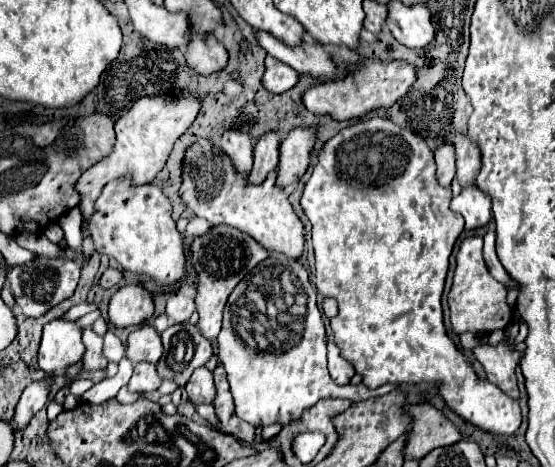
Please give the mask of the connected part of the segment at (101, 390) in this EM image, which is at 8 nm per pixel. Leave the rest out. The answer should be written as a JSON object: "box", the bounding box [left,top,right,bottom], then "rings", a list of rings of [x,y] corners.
{"box":[83,357,133,404],"rings":[[[126,357],[121,358],[121,362],[119,362],[119,372],[117,372],[113,378],[105,378],[105,380],[101,380],[99,384],[95,384],[93,388],[89,388],[89,390],[83,394],[83,400],[85,400],[85,402],[99,404],[99,402],[103,402],[103,400],[115,398],[117,390],[129,382],[131,374],[133,374],[133,364],[131,364]]]}

